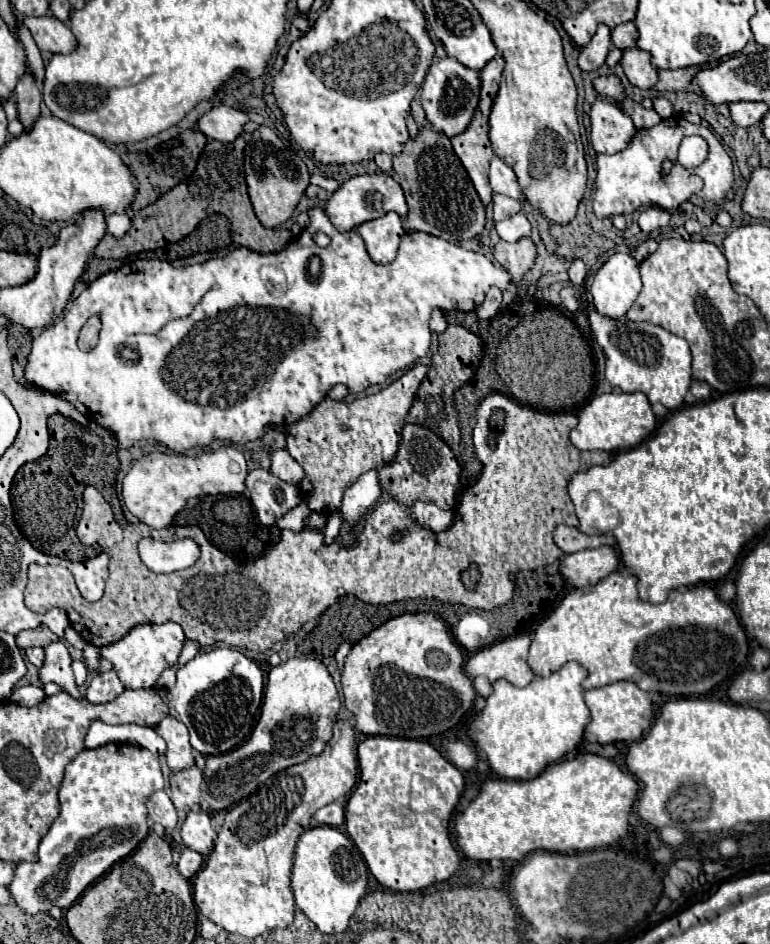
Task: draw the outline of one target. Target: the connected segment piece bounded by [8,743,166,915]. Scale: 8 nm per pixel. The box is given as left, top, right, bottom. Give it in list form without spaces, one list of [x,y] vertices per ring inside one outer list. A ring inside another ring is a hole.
[[[108,743],[98,749],[82,749],[64,771],[64,779],[60,785],[60,813],[54,819],[52,827],[40,841],[38,861],[28,863],[20,861],[14,867],[14,879],[8,885],[8,891],[14,899],[14,903],[20,907],[26,915],[46,913],[52,905],[60,909],[68,909],[82,891],[94,883],[100,875],[104,875],[116,861],[132,853],[140,841],[148,835],[148,811],[146,811],[146,799],[150,793],[164,789],[166,781],[162,777],[160,763],[154,753],[150,753],[144,747],[126,745],[126,743]]]

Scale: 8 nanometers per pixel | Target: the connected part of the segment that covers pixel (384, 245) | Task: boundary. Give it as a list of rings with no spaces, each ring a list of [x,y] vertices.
[[[386,213],[384,217],[366,221],[364,225],[358,225],[356,231],[364,239],[368,255],[378,265],[386,265],[396,257],[398,243],[404,235],[402,219],[396,213]]]

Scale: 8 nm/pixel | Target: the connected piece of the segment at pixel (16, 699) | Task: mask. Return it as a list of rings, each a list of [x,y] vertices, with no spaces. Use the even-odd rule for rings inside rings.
[[[20,687],[13,691],[10,701],[12,703],[18,703],[18,705],[32,707],[32,705],[38,705],[44,697],[46,695],[44,695],[42,687]]]

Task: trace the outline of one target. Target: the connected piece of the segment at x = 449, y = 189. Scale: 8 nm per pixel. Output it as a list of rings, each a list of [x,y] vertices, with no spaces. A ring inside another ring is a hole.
[[[422,127],[416,139],[408,139],[402,153],[392,157],[392,165],[408,201],[406,231],[424,231],[446,241],[468,241],[482,233],[484,205],[444,133]]]

